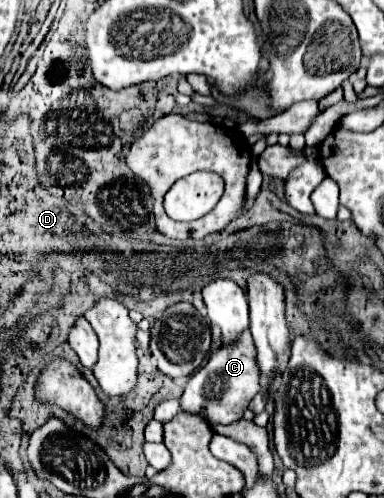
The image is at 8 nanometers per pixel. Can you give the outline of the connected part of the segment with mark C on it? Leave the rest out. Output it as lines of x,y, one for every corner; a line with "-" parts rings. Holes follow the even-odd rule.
245,330
239,334
239,342
231,342
227,346
219,346
211,352
207,364
199,368
193,378
189,378
187,388
181,396
181,408
187,412
201,412
211,422
217,424
233,424
243,418
243,412
247,410
249,402
255,394
261,392
259,384
259,366
257,366
257,348
253,344
251,332
-
211,390
217,390
215,396
209,396

